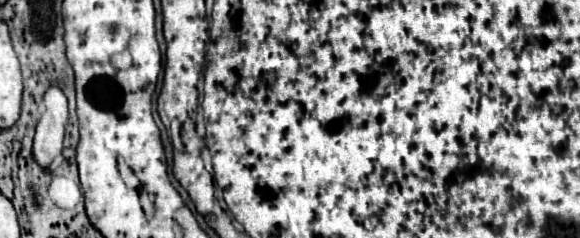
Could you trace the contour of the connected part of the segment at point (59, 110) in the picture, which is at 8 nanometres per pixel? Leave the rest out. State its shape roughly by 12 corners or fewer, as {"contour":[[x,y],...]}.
{"contour":[[60,85],[44,95],[34,157],[50,167],[62,153],[68,99]]}

